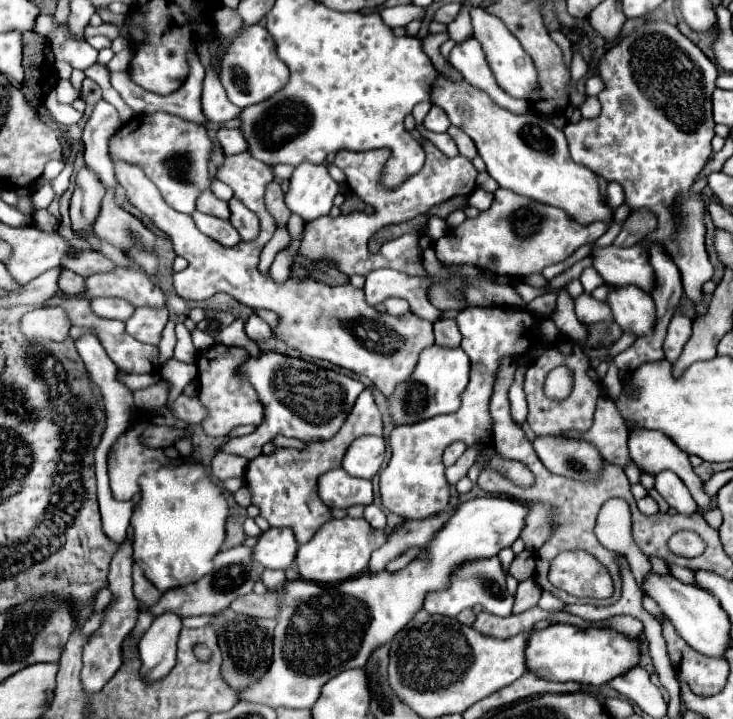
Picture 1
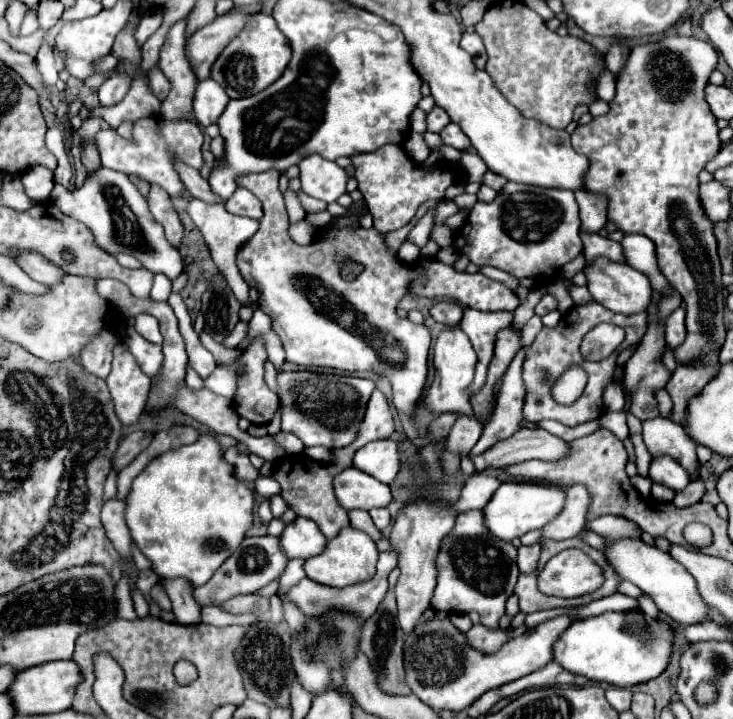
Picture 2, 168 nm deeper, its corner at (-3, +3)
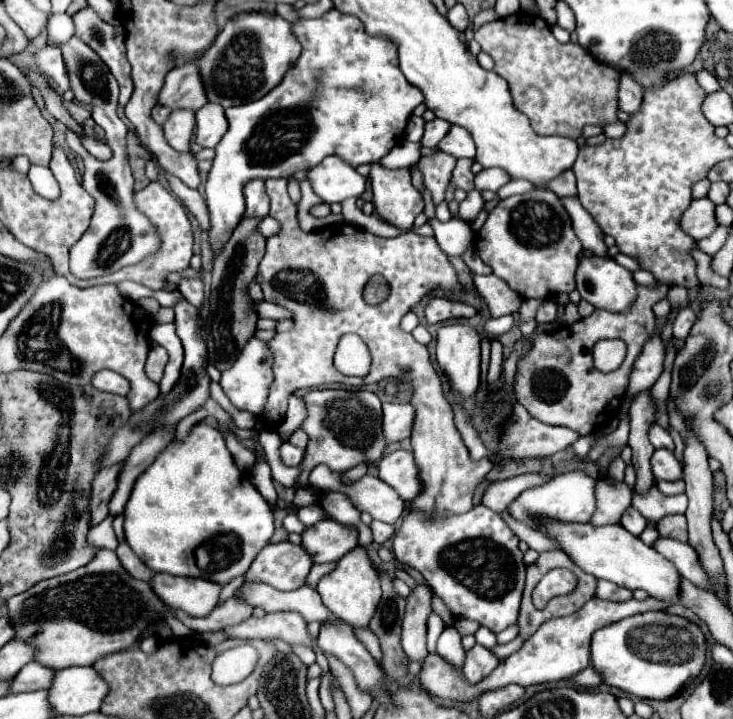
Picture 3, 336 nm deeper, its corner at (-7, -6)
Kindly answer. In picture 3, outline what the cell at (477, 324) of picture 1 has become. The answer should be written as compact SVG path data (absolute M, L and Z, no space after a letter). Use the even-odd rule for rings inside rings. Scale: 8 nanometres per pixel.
M504 315L504 317L498 317L498 319L490 319L488 323L486 323L486 337L496 337L496 335L502 335L502 333L506 333L510 327L514 325L514 317L512 315Z

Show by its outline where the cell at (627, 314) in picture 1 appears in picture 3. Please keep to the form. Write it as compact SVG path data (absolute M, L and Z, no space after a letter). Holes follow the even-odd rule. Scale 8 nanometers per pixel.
M582 255L576 269L576 289L582 299L592 303L596 309L608 309L614 313L624 313L624 309L628 309L628 305L632 305L636 299L636 283L632 279L632 273L610 257Z

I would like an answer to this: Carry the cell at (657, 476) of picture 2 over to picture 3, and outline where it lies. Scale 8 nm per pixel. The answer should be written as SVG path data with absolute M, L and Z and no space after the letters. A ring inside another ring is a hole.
M656 449L652 455L652 471L656 479L676 481L682 477L682 465L668 449Z

